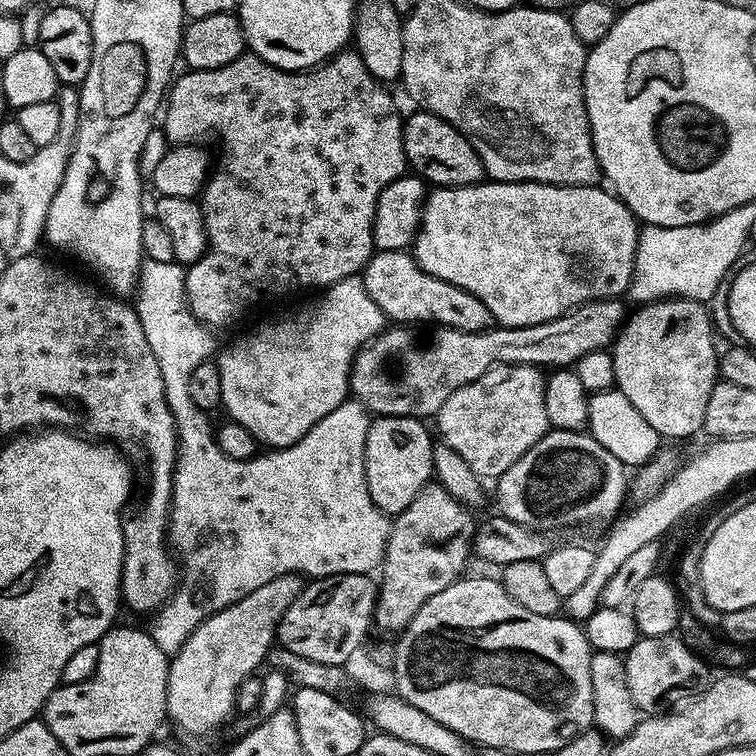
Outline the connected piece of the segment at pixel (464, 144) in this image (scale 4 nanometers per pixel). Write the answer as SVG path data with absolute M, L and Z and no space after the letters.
M416 110L412 117L407 117L404 120L404 158L407 167L432 186L461 188L462 186L479 184L486 176L484 164L478 158L474 146L470 146L468 139L454 126L450 126L450 122L438 118L433 112Z

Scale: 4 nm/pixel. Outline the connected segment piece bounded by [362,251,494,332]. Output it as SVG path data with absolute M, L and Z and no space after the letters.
M373 251L362 275L371 300L377 303L389 321L397 325L439 326L467 332L484 332L493 327L490 310L486 310L486 306L482 306L482 302L474 298L474 294L450 282L442 282L442 278L426 274L426 270L418 266L415 255L407 251Z

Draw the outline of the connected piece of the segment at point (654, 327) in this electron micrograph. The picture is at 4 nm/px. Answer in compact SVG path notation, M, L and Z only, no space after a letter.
M669 298L640 304L637 312L627 317L624 327L610 345L614 358L615 387L629 399L638 413L662 438L684 440L703 429L706 401L718 383L717 337L709 309L698 300Z

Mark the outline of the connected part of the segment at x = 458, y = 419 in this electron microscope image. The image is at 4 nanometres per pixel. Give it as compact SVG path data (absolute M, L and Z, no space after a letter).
M499 364L486 370L482 378L474 378L474 382L454 390L448 395L446 402L442 402L440 411L434 417L434 423L440 427L439 439L454 450L458 458L462 458L479 478L499 478L503 472L510 470L510 466L514 466L518 458L522 458L522 454L526 454L526 450L530 450L530 446L534 446L534 442L538 442L550 430L546 414L546 376L540 372L543 371L535 364Z

